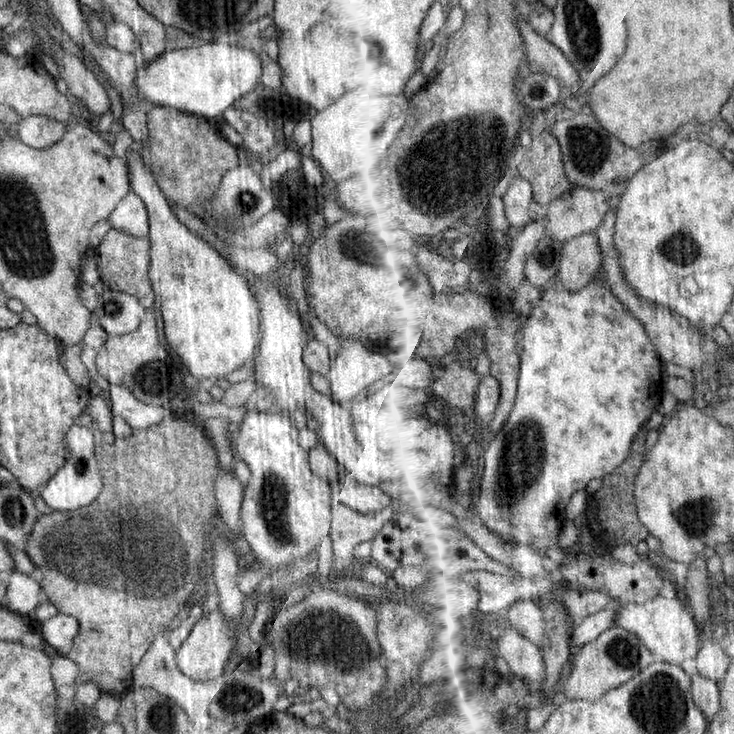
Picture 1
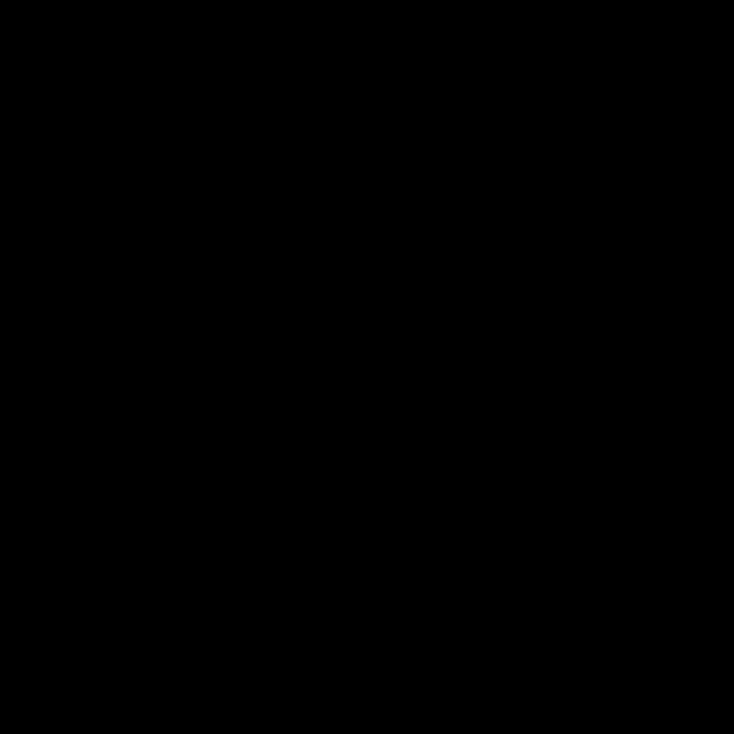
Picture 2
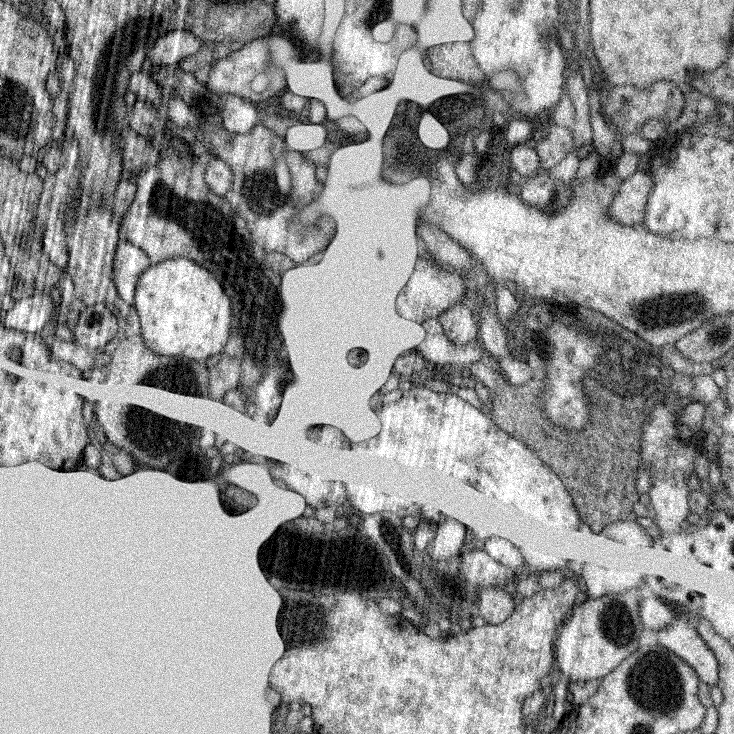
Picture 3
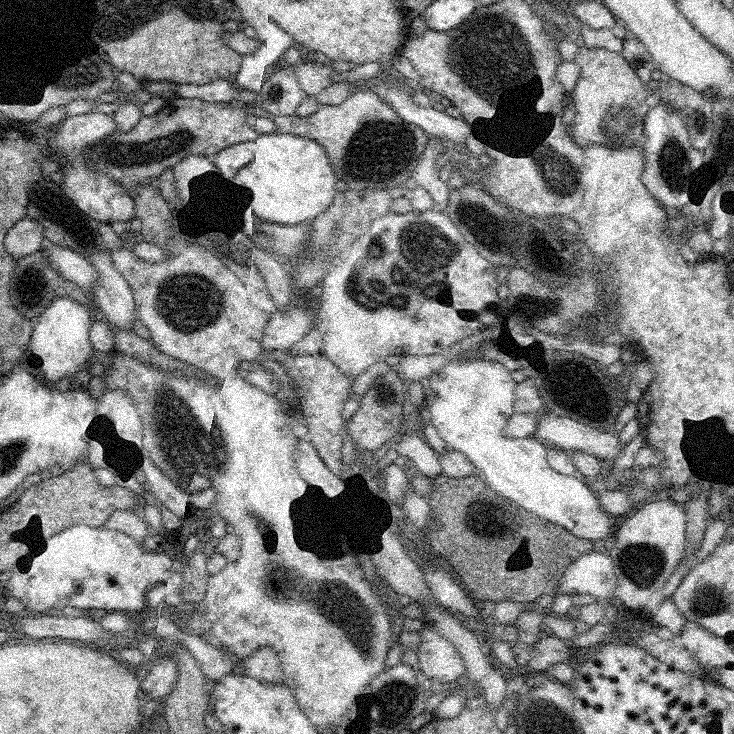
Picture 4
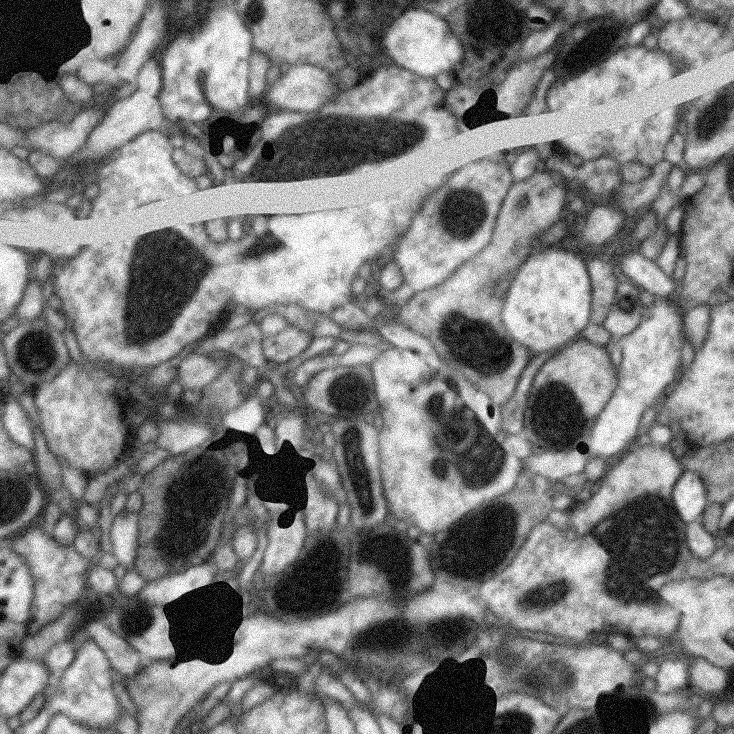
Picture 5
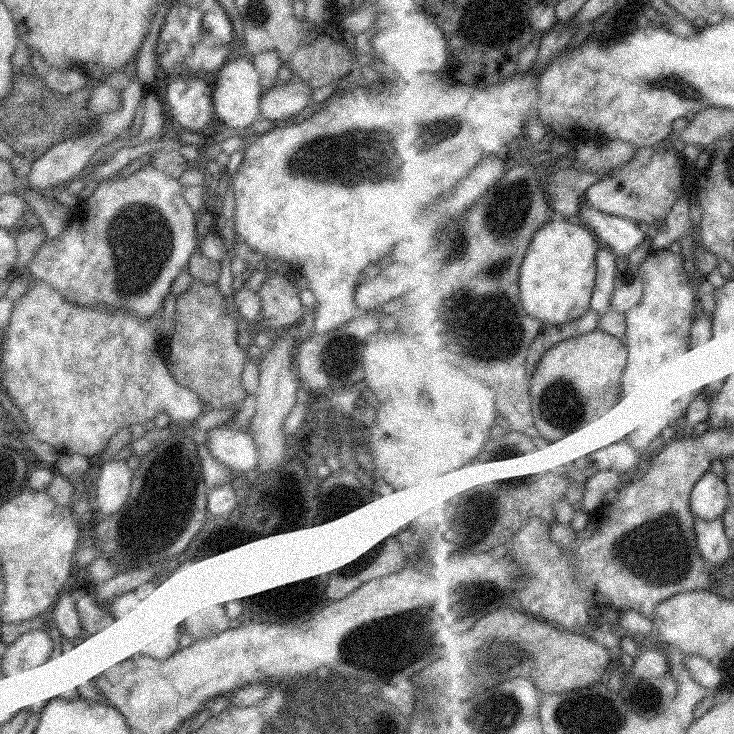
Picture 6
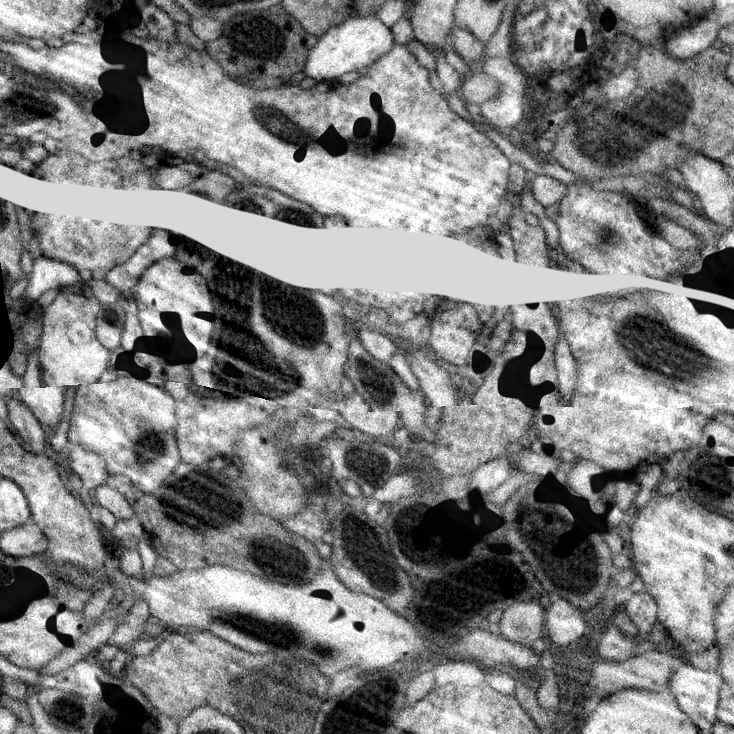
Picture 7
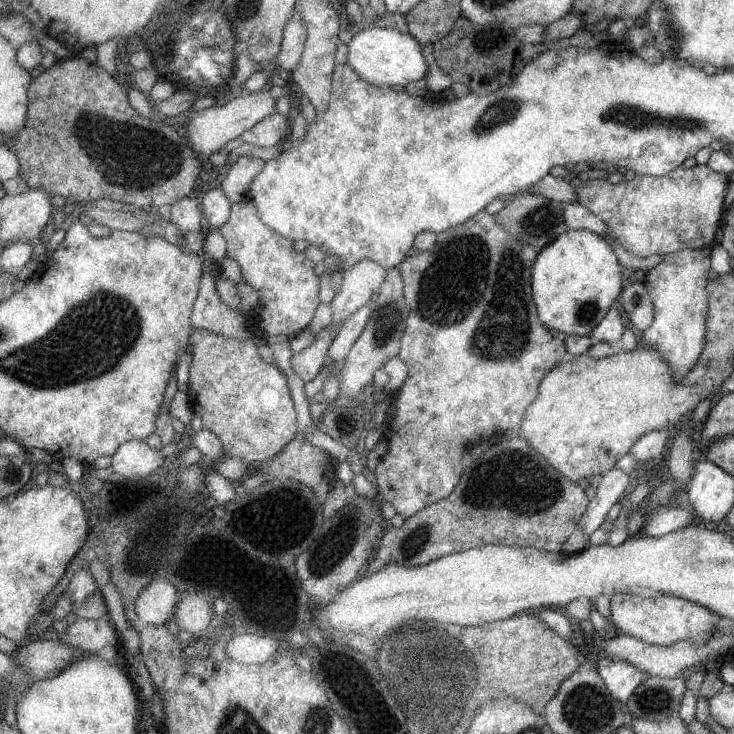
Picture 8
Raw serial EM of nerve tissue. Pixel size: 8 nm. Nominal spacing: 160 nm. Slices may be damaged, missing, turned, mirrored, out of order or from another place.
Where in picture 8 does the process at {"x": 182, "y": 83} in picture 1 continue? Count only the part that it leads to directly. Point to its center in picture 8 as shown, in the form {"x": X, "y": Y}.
{"x": 383, "y": 56}

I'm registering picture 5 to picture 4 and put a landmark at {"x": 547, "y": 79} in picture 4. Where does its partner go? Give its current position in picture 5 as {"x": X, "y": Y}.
{"x": 626, "y": 610}

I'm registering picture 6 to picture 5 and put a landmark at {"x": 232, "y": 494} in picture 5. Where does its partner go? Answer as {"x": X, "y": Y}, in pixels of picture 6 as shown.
{"x": 208, "y": 465}

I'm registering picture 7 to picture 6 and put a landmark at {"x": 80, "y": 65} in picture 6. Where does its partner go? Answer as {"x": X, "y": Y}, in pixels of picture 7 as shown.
{"x": 668, "y": 40}

